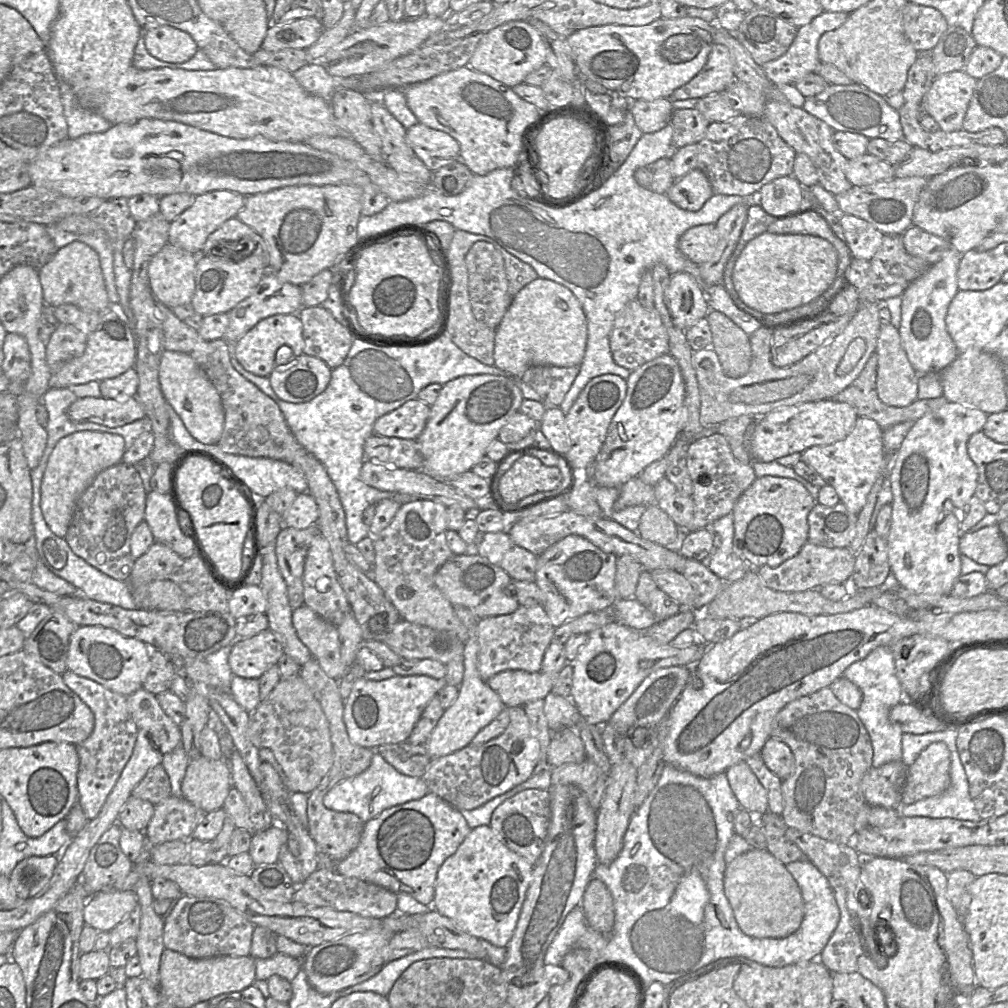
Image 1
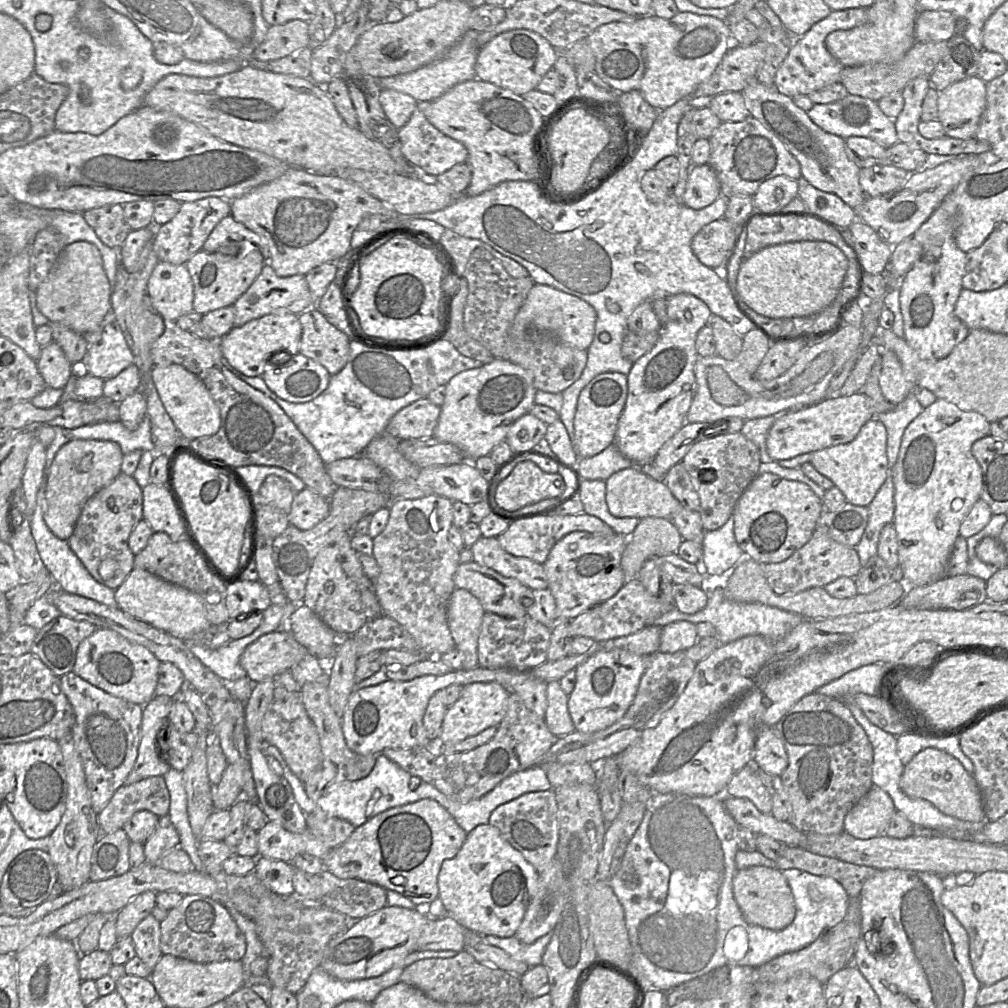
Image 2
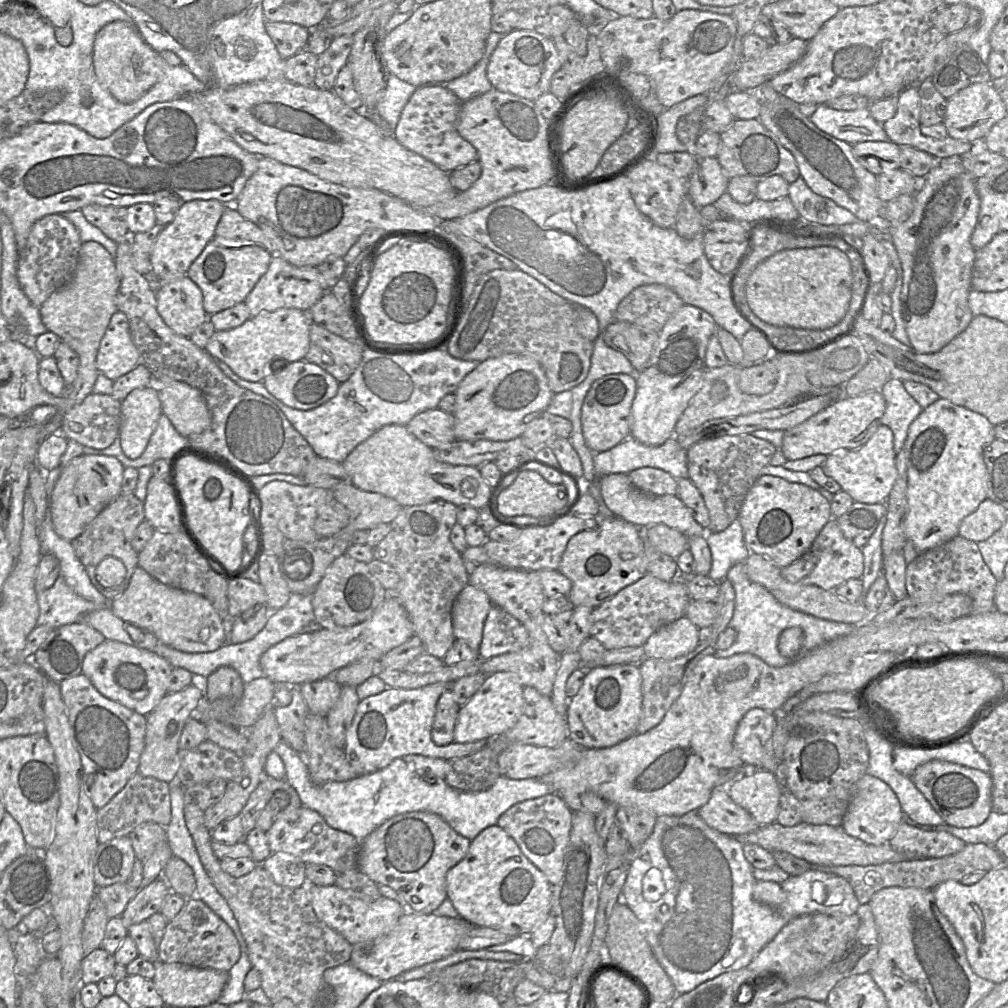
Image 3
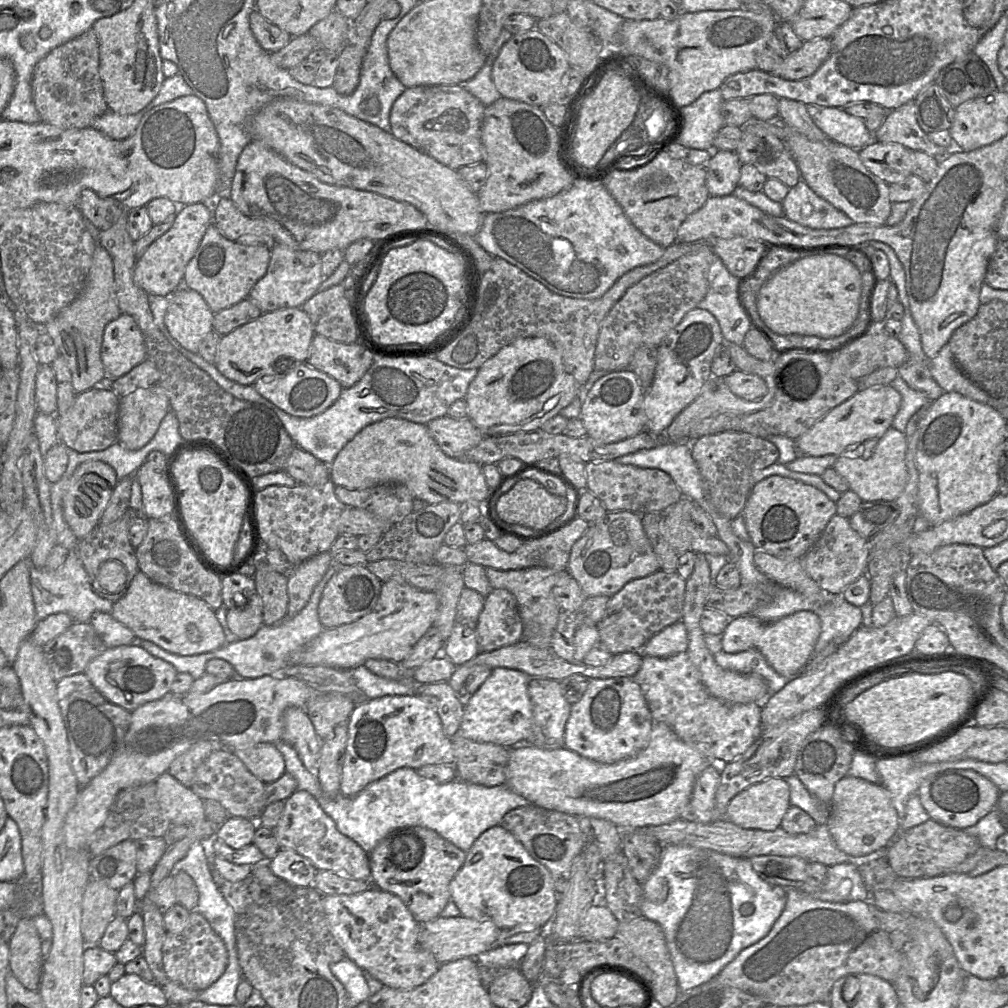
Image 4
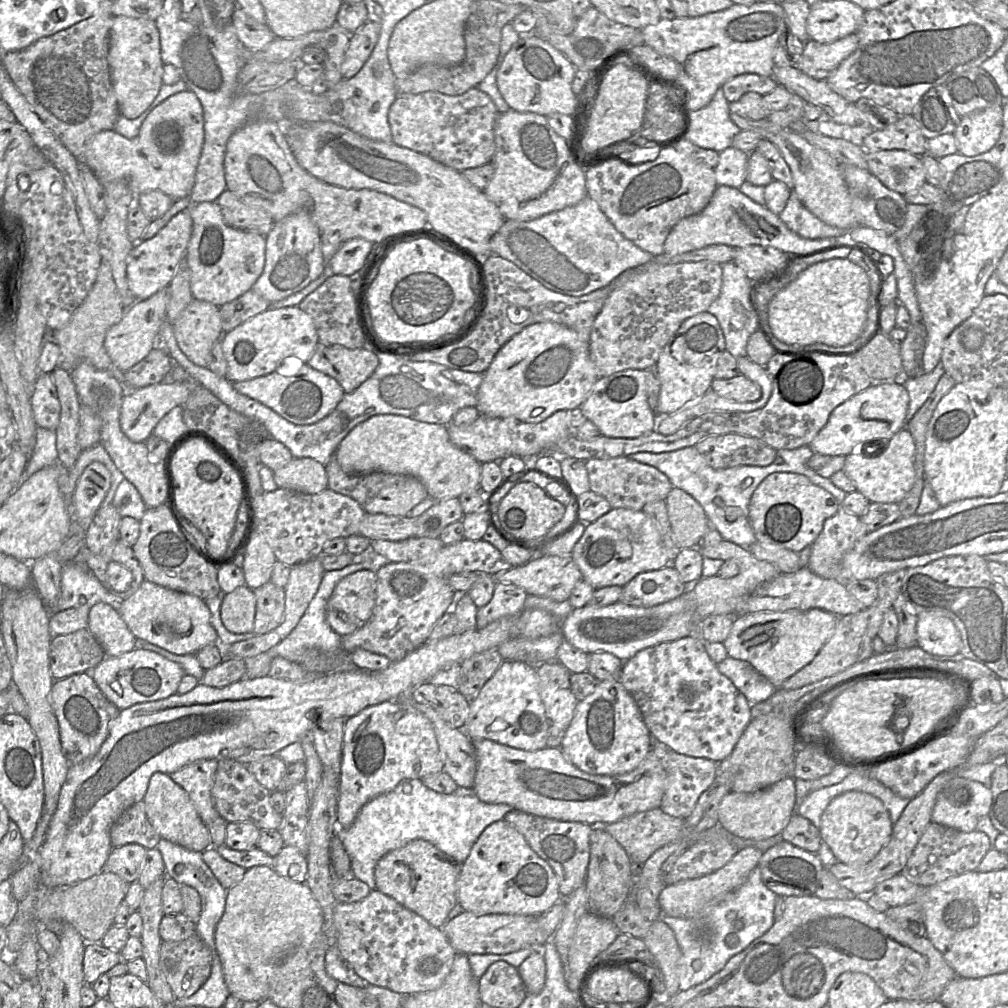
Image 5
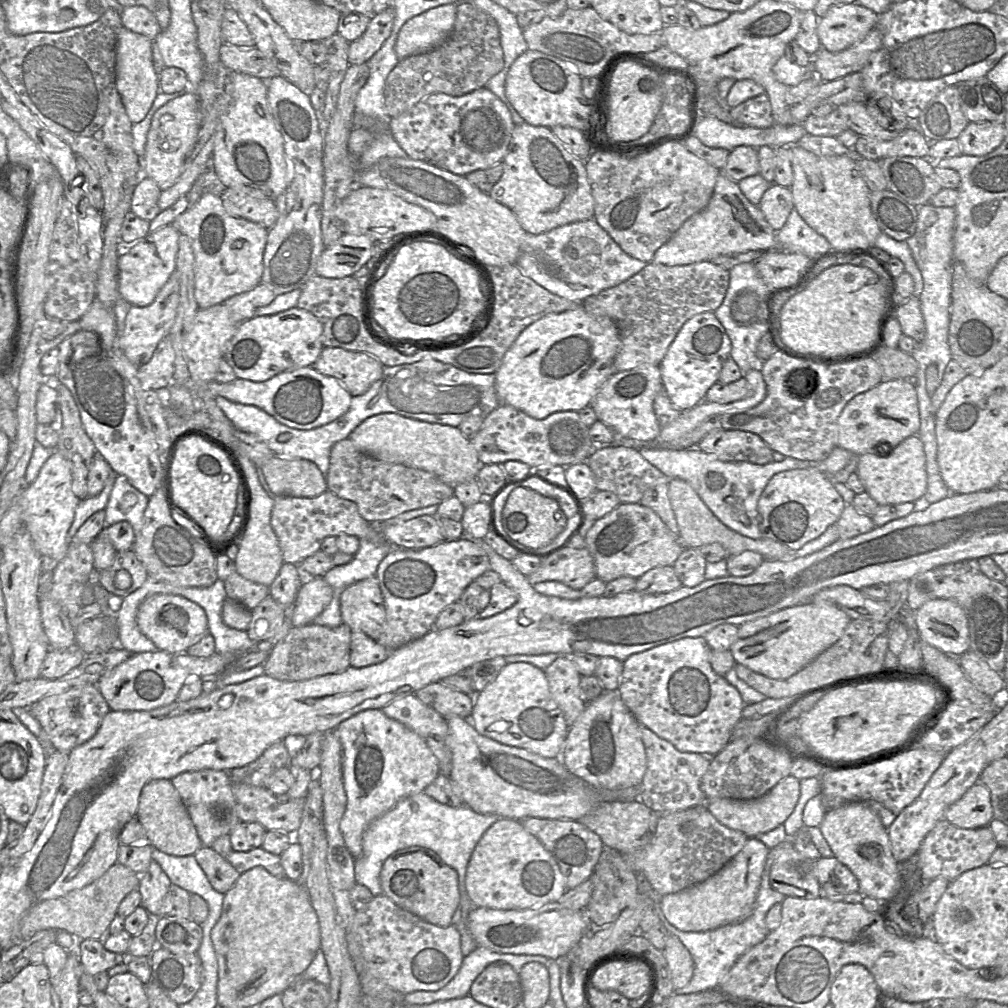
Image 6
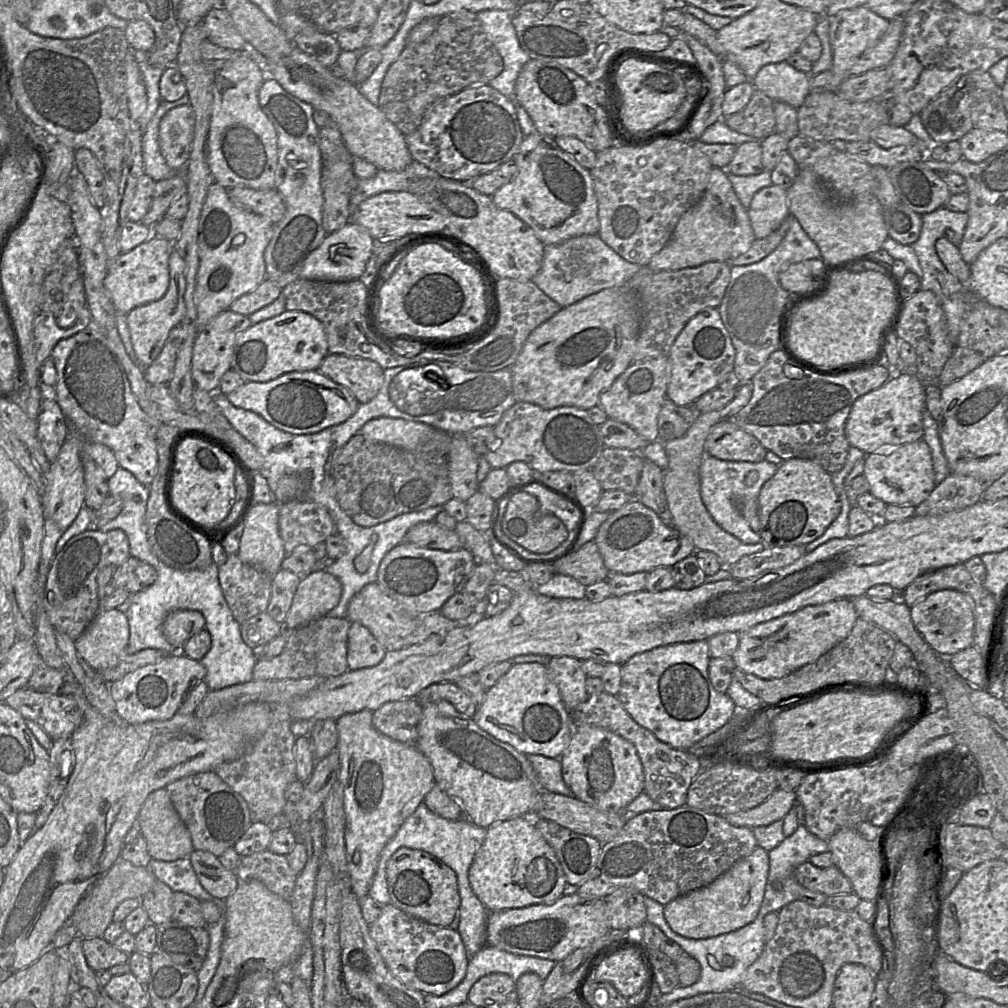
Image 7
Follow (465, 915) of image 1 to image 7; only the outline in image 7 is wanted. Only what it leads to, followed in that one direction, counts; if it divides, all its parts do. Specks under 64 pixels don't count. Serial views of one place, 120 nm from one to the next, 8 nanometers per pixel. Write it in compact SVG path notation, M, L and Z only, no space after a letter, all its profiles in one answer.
M530 817L492 825L469 868L470 886L489 912L550 904L569 891L563 869L550 844Z

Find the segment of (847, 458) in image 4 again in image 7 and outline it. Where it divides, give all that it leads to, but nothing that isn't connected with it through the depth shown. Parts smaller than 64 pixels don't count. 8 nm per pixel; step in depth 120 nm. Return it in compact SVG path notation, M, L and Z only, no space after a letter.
M924 439L902 446L885 446L896 449L889 455L870 454L866 458L864 473L870 490L876 498L887 505L918 506L925 501L936 487L932 453Z

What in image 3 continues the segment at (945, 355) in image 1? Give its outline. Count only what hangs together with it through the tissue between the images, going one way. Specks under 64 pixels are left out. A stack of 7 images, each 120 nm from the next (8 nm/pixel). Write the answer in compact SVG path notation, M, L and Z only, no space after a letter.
M964 156L937 160L926 177L920 180L911 215L899 225L891 225L881 216L873 222L857 221L843 225L797 223L820 234L862 238L871 233L892 241L902 265L903 321L910 346L921 354L940 351L962 333L974 317L968 296L972 290L972 268L977 250L970 239L978 219L980 198L976 179L965 169L963 160Z

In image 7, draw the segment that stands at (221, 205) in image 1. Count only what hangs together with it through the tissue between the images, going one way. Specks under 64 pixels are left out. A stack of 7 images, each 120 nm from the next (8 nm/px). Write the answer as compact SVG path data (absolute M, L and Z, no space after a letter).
M152 233L150 239L128 252L120 253L115 261L110 261L104 286L118 312L127 314L135 307L164 296L169 286L169 258L174 250L174 242Z

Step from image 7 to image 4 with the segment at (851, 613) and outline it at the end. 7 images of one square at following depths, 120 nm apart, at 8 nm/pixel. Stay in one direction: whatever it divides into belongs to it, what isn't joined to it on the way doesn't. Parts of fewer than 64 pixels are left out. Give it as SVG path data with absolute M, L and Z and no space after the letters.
M799 611L770 623L753 615L744 615L732 618L722 633L722 651L738 653L750 649L758 650L779 675L791 680L798 676L812 659L820 633L821 620L811 611Z

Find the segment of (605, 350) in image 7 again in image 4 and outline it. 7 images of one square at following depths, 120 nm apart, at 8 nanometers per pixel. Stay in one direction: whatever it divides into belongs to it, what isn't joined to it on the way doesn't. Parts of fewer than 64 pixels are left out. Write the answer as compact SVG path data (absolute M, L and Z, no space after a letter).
M520 338L501 348L478 369L464 397L467 416L484 436L539 431L546 421L558 415L579 395L580 386L574 377L566 372L560 354L547 339Z

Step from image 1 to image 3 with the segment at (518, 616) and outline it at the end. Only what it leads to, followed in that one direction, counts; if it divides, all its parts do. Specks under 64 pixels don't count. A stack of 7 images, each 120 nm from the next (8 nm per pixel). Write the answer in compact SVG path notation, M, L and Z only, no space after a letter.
M492 605L484 622L478 650L479 658L487 660L509 652L519 651L529 644L523 624L504 609Z

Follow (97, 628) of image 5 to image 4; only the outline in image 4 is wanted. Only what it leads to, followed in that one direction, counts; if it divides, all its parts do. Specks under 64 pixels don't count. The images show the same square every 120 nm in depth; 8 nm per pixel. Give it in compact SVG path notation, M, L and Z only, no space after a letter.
M96 612L92 615L89 623L107 648L135 643L134 633L117 621L111 613Z

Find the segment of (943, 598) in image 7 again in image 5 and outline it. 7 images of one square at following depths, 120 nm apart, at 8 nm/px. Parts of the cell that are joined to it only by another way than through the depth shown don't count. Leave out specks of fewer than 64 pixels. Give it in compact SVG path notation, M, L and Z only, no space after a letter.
M935 612L917 615L917 646L937 656L954 656L960 652L961 635L953 621Z

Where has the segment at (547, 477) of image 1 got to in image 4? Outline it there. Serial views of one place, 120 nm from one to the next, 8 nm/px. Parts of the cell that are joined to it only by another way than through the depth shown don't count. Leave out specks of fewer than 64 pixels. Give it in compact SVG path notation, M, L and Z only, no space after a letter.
M519 478L495 504L495 513L503 526L542 528L559 517L567 505L566 496L552 494L538 479Z

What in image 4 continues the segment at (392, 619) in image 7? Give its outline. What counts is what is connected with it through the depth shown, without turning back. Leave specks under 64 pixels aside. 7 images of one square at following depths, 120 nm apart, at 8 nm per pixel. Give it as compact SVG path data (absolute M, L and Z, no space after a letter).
M364 565L343 566L326 584L318 606L318 618L324 629L330 629L357 621L375 606L382 582Z

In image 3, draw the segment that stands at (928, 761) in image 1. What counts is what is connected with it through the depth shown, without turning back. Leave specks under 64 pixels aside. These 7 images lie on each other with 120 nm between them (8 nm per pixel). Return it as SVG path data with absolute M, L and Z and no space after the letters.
M932 760L919 765L910 779L947 825L958 828L976 827L992 811L992 779L989 773L955 763Z

